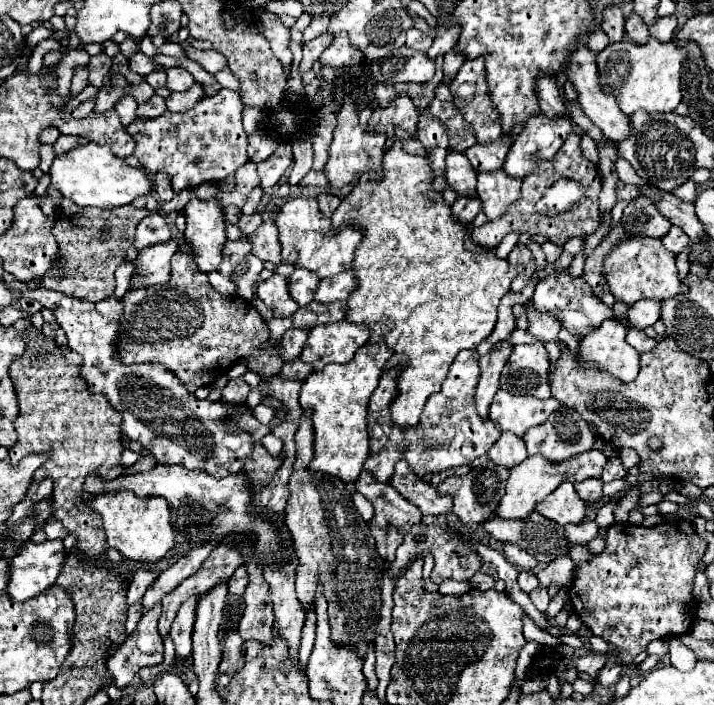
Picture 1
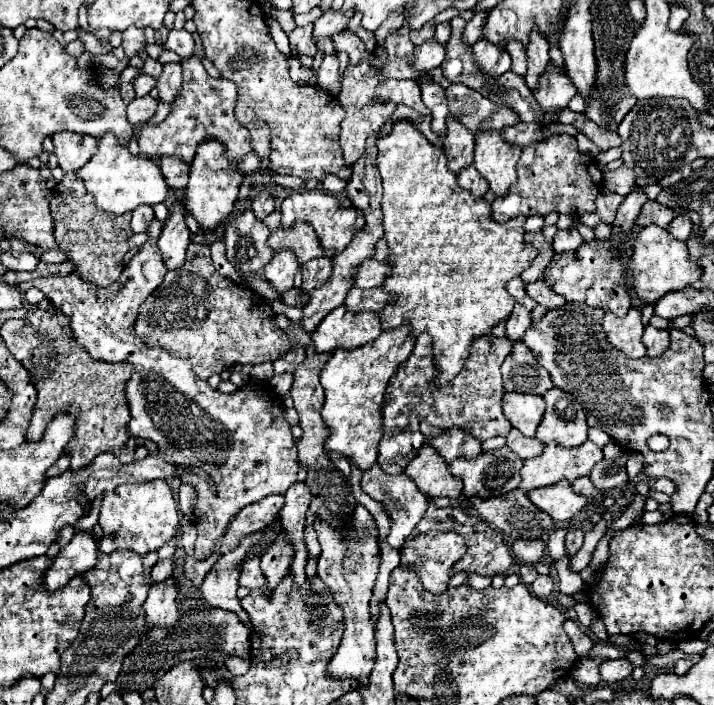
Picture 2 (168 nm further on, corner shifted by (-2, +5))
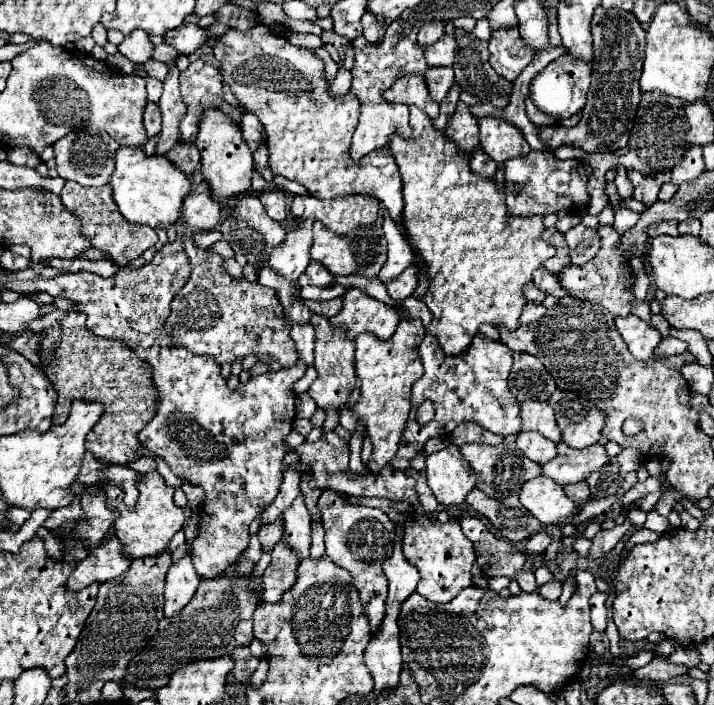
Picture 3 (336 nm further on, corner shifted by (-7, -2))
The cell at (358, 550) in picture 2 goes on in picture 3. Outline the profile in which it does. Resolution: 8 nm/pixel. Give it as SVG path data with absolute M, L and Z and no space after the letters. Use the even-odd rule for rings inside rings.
M325 489L319 497L319 511L323 517L323 529L325 529L325 547L327 557L337 567L343 567L349 571L353 585L357 587L359 599L363 603L365 615L369 619L371 631L375 633L377 627L381 627L381 619L385 617L385 599L387 599L387 579L381 569L385 557L393 553L395 543L395 529L391 519L381 509L361 507L361 505L349 505L345 499L341 499L331 489Z

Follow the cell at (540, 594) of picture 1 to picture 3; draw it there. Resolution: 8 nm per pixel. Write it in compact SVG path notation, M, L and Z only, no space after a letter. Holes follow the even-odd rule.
M551 579L549 583L545 583L545 585L541 585L541 587L539 587L539 593L541 593L541 597L545 597L545 599L557 601L557 599L559 599L559 595L561 595L561 581Z

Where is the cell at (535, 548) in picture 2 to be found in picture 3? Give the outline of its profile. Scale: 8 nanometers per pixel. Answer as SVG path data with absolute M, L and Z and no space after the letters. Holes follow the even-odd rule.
M539 531L537 535L533 535L533 537L527 541L525 551L527 551L527 555L537 557L537 555L541 555L541 553L547 549L549 543L551 543L551 537L549 537L545 531ZM529 543L531 543L531 545L529 545Z

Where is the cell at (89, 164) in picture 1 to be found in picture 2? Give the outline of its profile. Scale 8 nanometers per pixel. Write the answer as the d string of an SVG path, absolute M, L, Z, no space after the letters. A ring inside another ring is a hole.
M112 134L100 138L100 148L96 156L92 156L92 160L84 168L80 168L78 176L84 180L88 192L96 198L96 204L112 214L134 212L140 204L154 206L158 202L164 202L170 188L156 160L142 154L132 156L130 150L122 146Z

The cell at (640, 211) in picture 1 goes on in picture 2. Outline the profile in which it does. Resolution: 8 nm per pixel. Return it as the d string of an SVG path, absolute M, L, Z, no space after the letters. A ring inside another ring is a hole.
M648 200L648 202L642 206L642 212L640 212L636 224L638 224L638 226L656 224L656 226L660 226L660 228L668 228L668 224L672 222L672 218L674 218L674 212L672 212L670 208L662 206L662 204L658 204L658 202Z

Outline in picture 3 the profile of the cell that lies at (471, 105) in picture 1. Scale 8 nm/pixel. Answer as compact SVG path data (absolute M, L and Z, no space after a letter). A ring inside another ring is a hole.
M499 29L489 41L489 63L507 81L515 81L533 55L533 49L521 41L517 29Z

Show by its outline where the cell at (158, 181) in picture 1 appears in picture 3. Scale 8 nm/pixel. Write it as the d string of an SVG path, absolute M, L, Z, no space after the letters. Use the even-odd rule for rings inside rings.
M177 143L167 155L169 161L173 161L175 167L179 167L181 171L185 171L185 175L193 175L193 171L199 165L199 151L195 145L185 145L185 143Z

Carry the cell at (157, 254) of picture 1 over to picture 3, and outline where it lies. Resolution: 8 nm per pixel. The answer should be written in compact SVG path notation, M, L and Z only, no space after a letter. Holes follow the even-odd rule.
M203 181L197 189L193 189L183 201L183 219L189 229L195 233L199 231L213 231L219 223L221 205L215 203L209 195L209 187Z

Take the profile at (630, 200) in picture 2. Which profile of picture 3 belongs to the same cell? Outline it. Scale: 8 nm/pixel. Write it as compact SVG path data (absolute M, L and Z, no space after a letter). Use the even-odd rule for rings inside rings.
M645 177L645 181L639 187L635 187L633 197L649 207L653 205L653 201L657 201L657 193L659 193L659 185L651 177Z

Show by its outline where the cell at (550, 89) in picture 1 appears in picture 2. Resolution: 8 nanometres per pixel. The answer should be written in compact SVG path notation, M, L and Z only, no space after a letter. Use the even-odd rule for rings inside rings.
M532 28L530 32L530 42L526 44L526 58L528 58L528 74L526 74L526 86L528 88L536 88L538 78L542 76L546 64L550 62L548 56L548 40L540 34L538 28Z

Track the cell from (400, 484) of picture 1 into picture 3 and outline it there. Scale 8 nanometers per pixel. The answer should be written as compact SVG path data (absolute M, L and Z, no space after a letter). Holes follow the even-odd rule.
M455 445L431 453L425 461L427 483L441 505L459 505L475 487L475 473Z

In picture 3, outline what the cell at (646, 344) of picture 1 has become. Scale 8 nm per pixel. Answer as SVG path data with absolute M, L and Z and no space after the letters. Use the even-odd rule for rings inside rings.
M665 337L661 343L655 347L655 357L669 357L669 355L679 355L687 349L687 343L675 337Z

